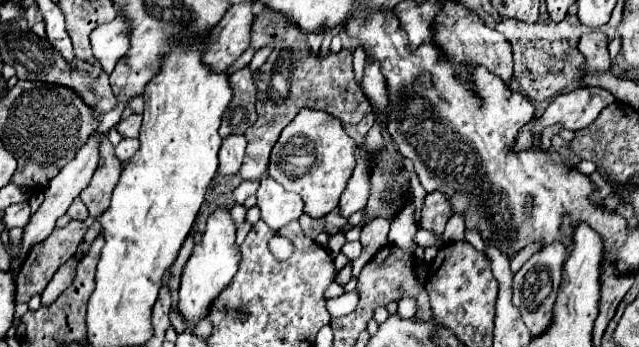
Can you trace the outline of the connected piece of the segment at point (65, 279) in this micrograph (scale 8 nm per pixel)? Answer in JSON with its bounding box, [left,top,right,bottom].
[41,258,77,306]

